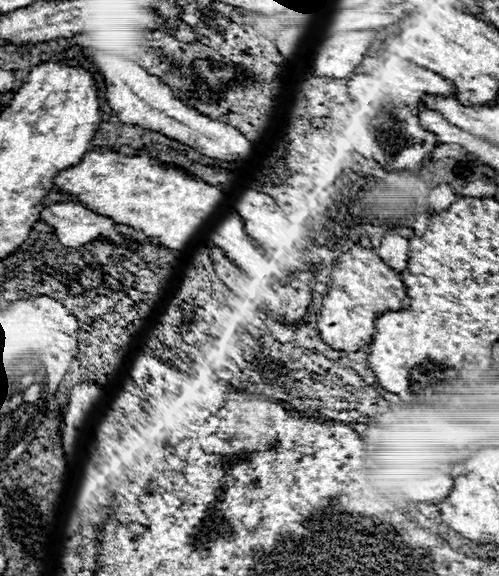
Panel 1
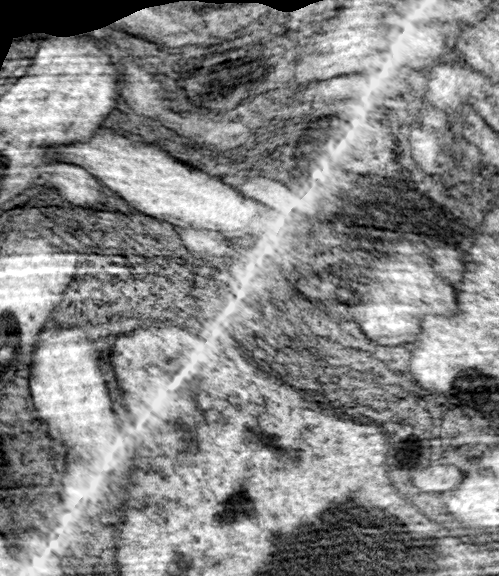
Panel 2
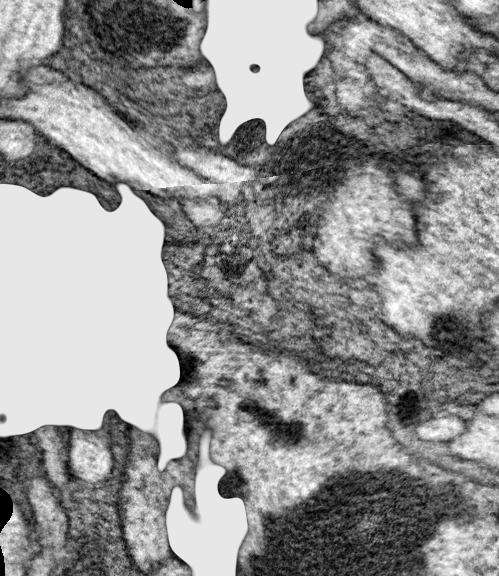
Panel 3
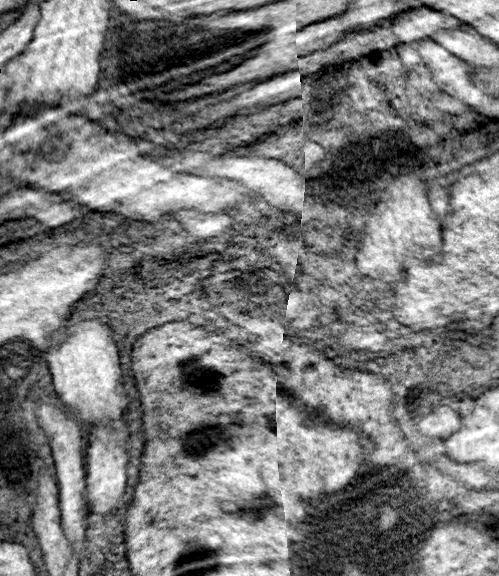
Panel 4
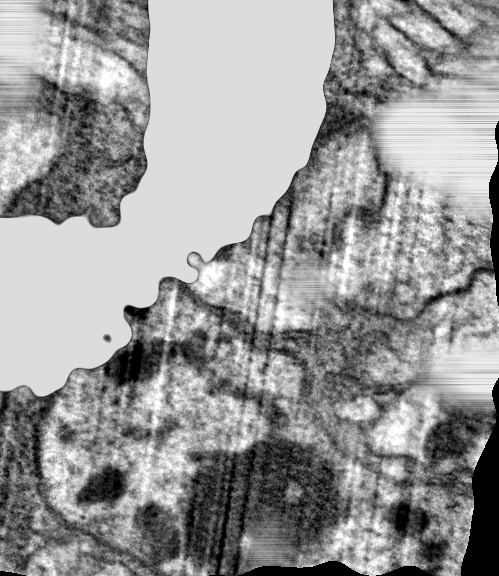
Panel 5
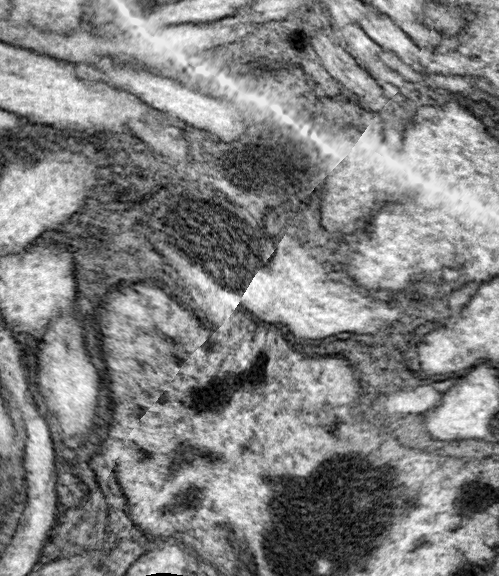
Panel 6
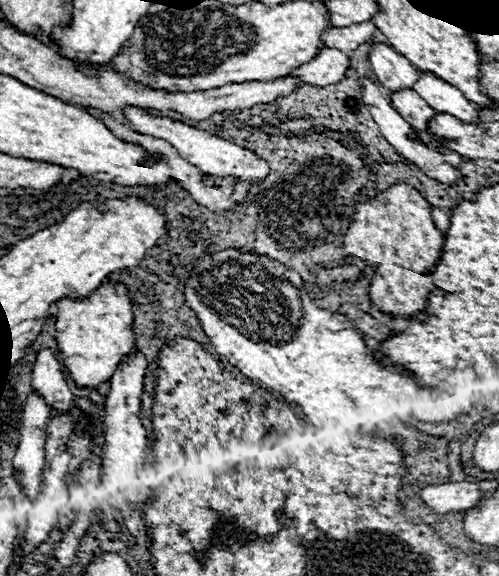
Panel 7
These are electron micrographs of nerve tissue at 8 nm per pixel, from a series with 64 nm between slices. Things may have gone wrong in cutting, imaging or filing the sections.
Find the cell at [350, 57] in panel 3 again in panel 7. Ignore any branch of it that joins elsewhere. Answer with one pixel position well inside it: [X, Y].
[393, 71]

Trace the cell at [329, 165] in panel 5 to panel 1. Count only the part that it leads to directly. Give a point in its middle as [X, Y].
[362, 284]

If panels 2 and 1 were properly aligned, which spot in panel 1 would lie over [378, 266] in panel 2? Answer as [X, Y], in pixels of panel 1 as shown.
[332, 259]

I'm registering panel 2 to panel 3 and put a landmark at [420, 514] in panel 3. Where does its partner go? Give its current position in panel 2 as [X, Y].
[403, 562]

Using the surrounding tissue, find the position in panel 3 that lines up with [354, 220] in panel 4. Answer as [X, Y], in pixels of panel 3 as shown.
[306, 205]

